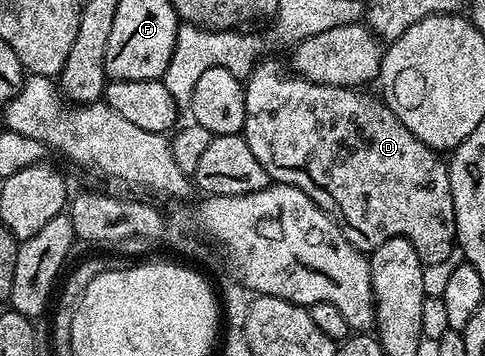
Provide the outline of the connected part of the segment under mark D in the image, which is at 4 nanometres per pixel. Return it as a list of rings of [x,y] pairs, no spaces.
[[[261,63],[252,69],[246,80],[244,89],[244,105],[246,106],[246,118],[244,119],[243,138],[254,150],[254,158],[262,162],[262,170],[266,170],[269,181],[278,184],[289,184],[302,194],[315,202],[326,215],[342,230],[346,237],[355,248],[361,252],[370,254],[375,248],[381,247],[382,242],[386,242],[395,236],[406,238],[418,250],[418,258],[423,264],[432,264],[442,262],[450,256],[453,249],[457,247],[456,243],[456,219],[454,218],[454,198],[450,194],[450,178],[448,177],[447,163],[439,160],[437,153],[428,148],[414,135],[407,126],[399,120],[398,117],[388,108],[383,99],[367,96],[367,91],[357,90],[356,88],[341,88],[335,84],[315,84],[303,78],[297,78],[295,75],[283,76],[276,68]]]

